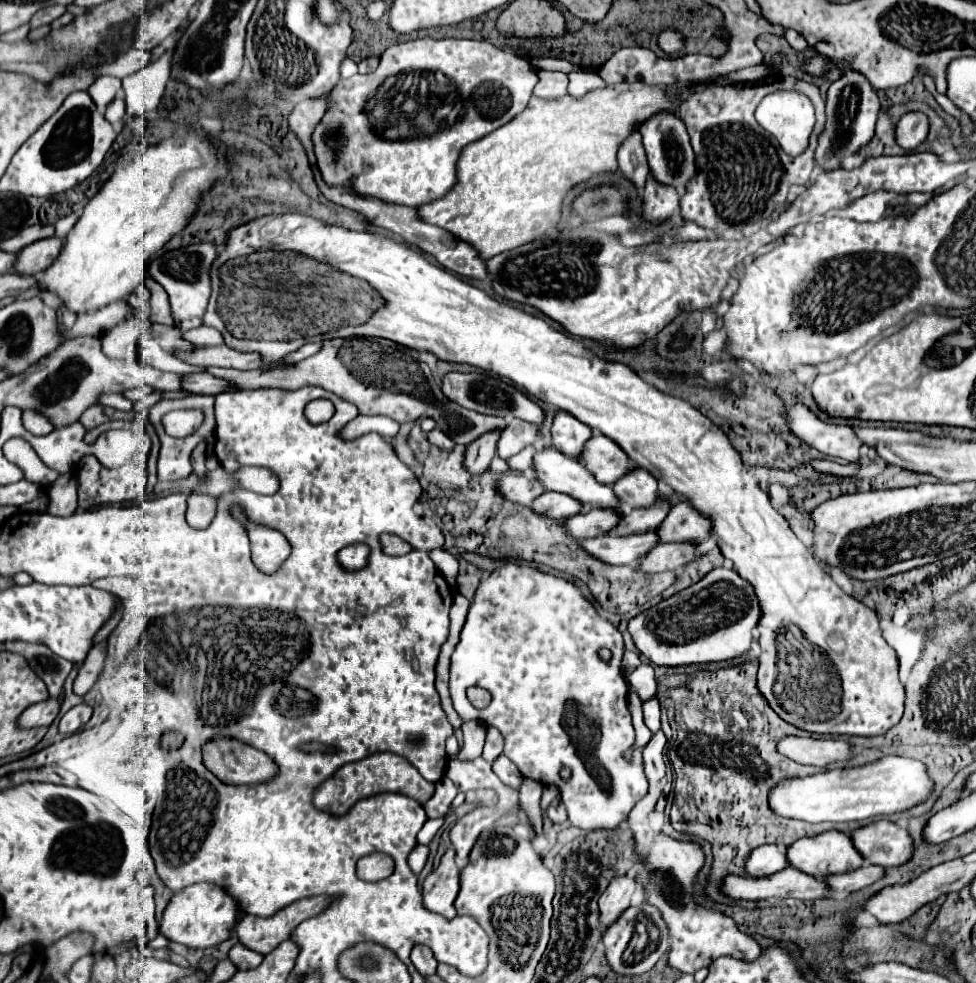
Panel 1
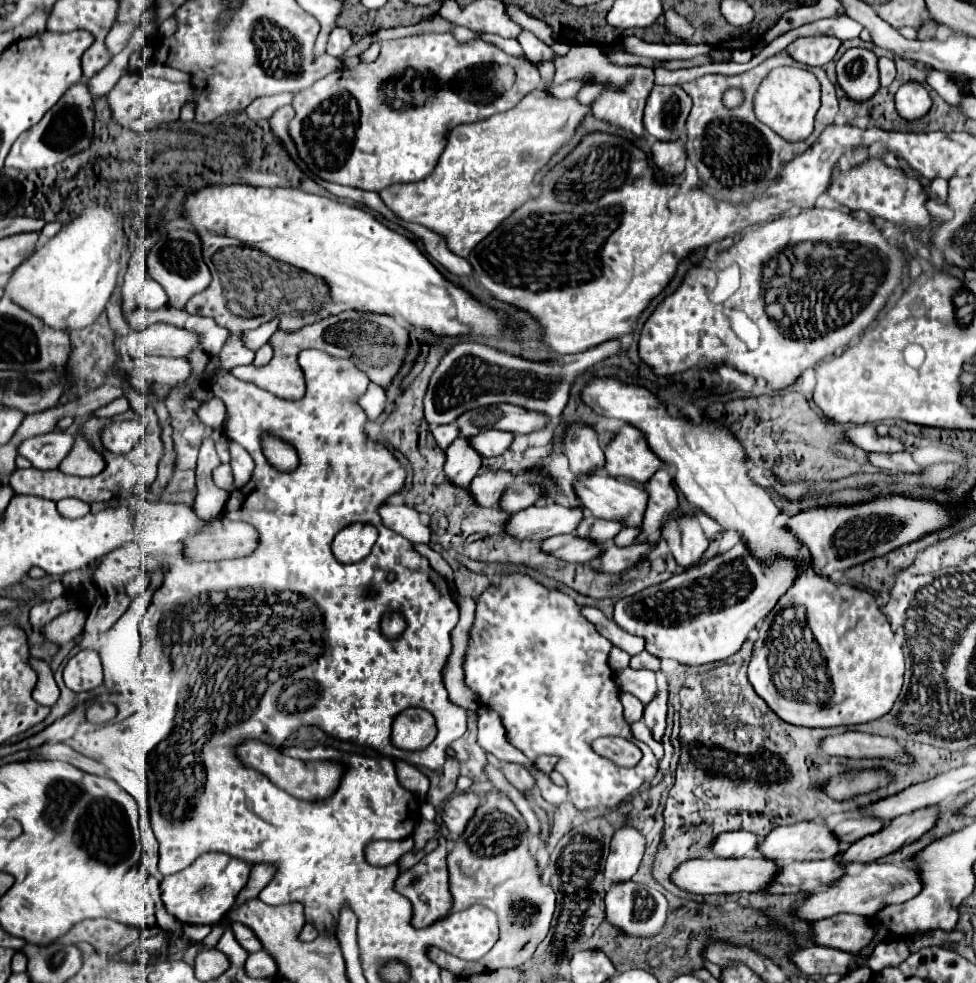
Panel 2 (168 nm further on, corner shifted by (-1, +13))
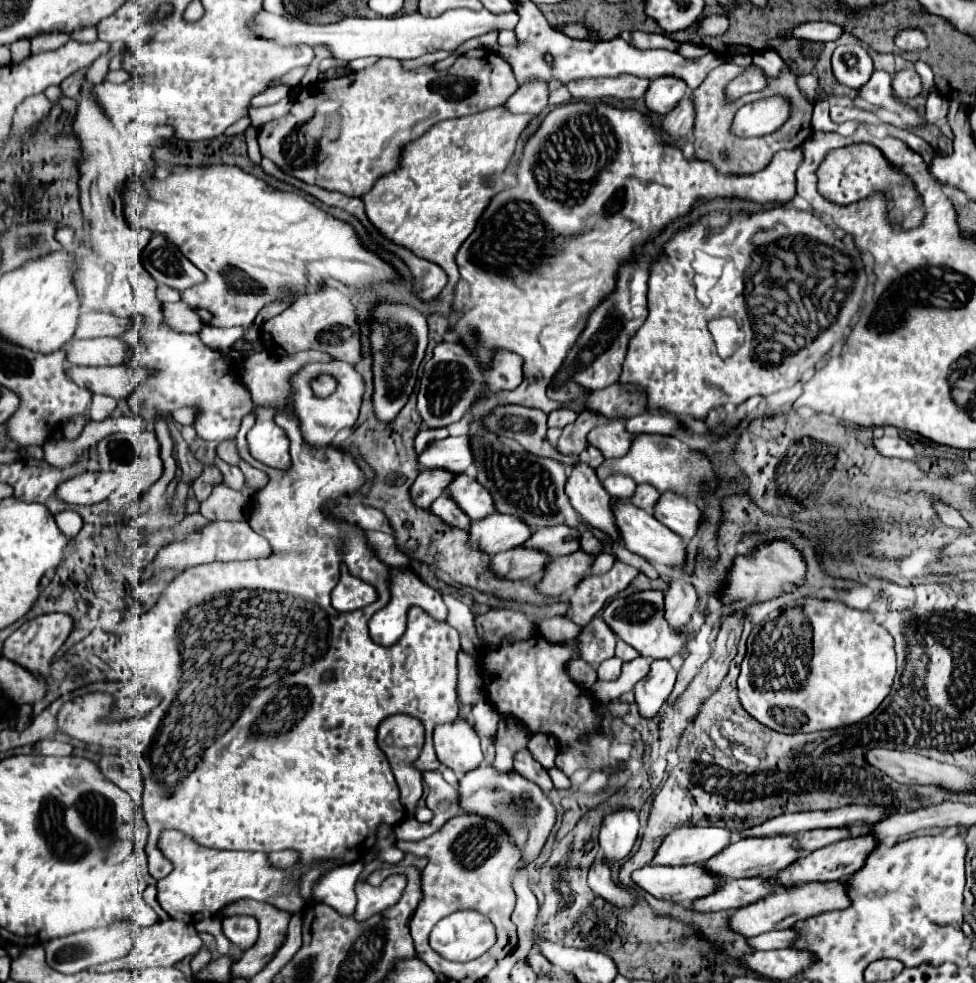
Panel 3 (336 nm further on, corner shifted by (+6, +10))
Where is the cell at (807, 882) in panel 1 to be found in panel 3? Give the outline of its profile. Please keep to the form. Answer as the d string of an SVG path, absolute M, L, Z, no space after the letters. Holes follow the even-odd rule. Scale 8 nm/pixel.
M647 865L637 869L631 877L647 893L675 903L707 897L707 893L713 893L713 889L721 885L721 879L709 873L703 865Z

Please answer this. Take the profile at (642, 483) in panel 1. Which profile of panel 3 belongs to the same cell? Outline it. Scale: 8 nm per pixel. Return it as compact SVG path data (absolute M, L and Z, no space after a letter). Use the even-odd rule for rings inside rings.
M673 491L661 493L655 509L655 519L669 527L673 533L681 535L685 541L689 541L697 533L697 525L701 519L701 511L695 505L695 501L677 495Z

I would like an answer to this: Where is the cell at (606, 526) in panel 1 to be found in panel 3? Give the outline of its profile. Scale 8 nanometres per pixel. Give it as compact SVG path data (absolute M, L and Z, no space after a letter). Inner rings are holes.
M495 513L481 521L473 521L473 525L469 527L469 545L473 549L481 549L487 555L493 555L525 545L531 535L533 529L525 525L521 517Z

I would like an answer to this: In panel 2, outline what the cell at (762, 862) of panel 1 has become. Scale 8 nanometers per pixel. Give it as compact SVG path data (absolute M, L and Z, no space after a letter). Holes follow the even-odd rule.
M722 832L712 840L712 854L718 858L742 858L756 850L758 836L750 832Z

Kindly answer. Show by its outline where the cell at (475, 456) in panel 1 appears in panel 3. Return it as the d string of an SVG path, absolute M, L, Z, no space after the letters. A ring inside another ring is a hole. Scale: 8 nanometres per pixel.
M425 469L419 473L411 487L411 497L419 507L429 507L437 497L445 493L445 485L453 481L457 473L443 473L443 469Z

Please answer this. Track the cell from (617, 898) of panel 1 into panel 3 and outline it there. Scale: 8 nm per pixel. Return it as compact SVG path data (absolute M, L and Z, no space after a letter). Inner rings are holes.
M621 809L603 819L599 845L601 857L605 863L625 859L637 841L639 835L639 819L637 813L631 809Z

